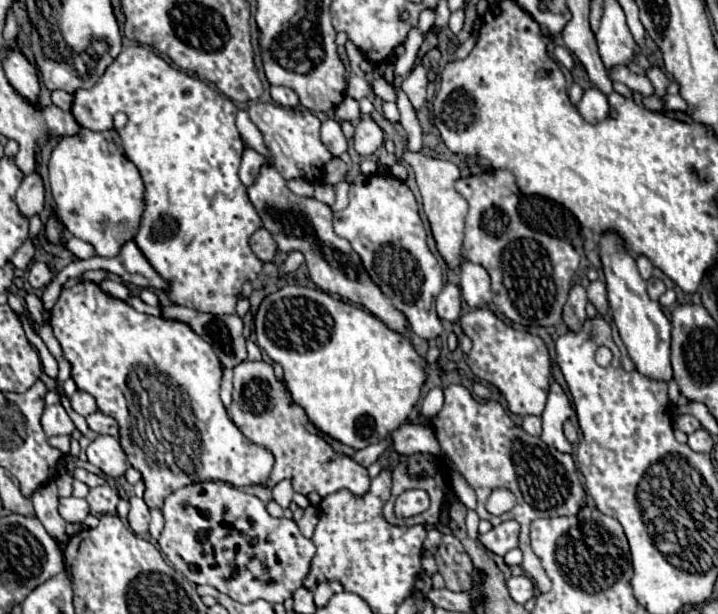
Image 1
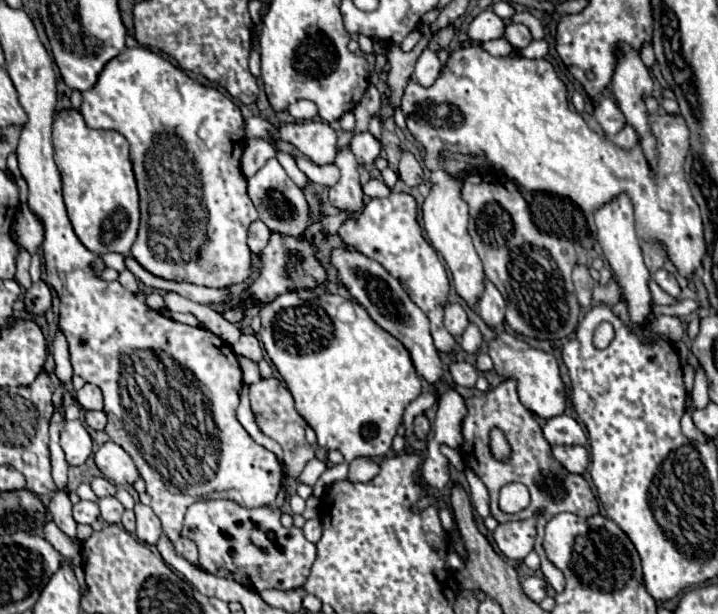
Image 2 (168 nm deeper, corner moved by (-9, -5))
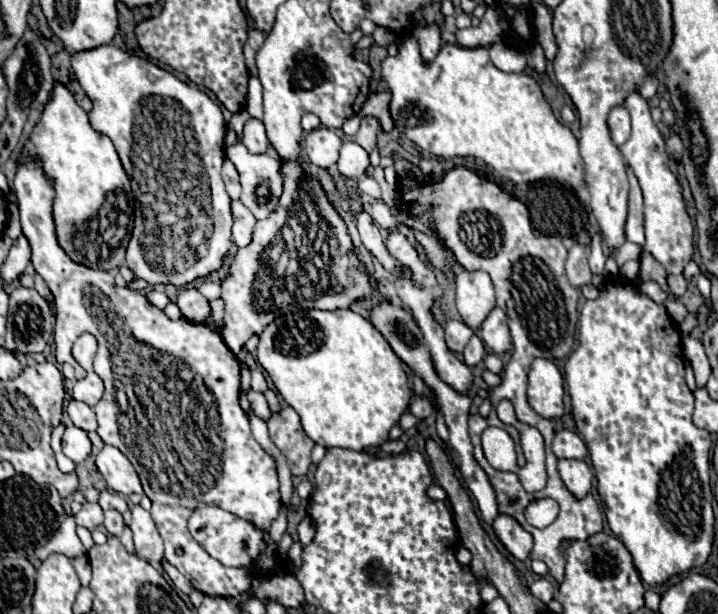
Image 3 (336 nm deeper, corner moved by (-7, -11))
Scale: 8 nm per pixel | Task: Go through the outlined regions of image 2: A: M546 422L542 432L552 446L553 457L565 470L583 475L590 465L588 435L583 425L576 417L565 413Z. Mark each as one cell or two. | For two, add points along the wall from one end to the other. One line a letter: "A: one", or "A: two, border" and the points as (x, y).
A: two, border (552, 447), (555, 444), (578, 444), (588, 448)

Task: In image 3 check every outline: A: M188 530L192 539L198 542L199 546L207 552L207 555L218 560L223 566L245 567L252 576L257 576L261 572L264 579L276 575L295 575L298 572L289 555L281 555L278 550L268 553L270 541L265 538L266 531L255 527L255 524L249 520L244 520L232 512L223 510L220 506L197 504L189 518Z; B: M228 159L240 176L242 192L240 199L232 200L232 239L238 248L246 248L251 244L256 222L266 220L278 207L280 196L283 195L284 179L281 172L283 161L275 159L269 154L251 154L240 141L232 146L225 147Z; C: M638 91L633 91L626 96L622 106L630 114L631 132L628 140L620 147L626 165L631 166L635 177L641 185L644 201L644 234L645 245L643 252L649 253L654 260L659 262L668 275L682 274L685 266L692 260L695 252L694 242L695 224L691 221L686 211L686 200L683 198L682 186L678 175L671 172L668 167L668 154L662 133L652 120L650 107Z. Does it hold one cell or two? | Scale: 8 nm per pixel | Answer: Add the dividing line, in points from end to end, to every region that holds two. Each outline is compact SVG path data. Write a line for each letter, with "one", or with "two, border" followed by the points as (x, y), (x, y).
A: one
B: two, border (240, 199), (248, 210), (257, 221)
C: one

